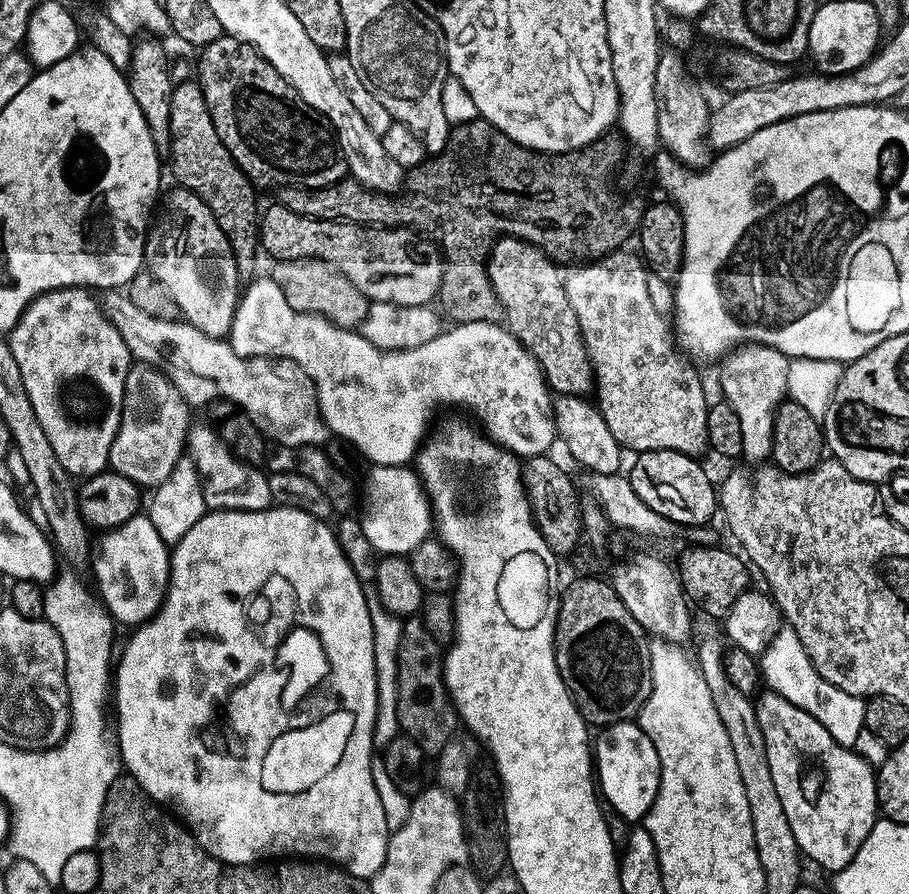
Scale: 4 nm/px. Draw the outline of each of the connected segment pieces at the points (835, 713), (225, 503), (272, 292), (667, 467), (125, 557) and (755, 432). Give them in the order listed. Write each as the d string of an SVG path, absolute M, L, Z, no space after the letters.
M781 627L766 646L766 650L760 653L758 659L763 683L771 691L782 694L782 698L794 702L794 706L798 706L802 710L806 710L806 714L818 718L818 722L822 722L822 726L826 726L826 730L830 730L832 737L843 748L853 747L859 732L865 728L864 700L859 696L846 694L846 690L838 690L838 686L826 682L826 678L822 678L822 674L818 674L818 670L810 662L798 634L792 627Z
M193 423L188 429L186 448L202 477L204 503L209 509L222 512L261 512L264 508L273 507L268 476L257 465L239 460L232 449L221 440L220 433L211 423Z
M264 278L243 289L232 319L230 343L240 356L281 356L298 362L298 366L302 366L316 383L320 413L328 424L329 433L356 445L361 457L365 461L372 460L368 462L373 465L407 465L425 439L428 423L436 408L443 404L476 412L475 419L482 425L483 431L500 447L516 456L531 458L545 455L558 433L554 400L544 381L540 363L509 334L507 327L499 323L487 320L453 323L451 327L449 332L448 329L441 331L440 335L430 338L430 342L422 342L422 346L414 350L382 352L359 331L339 328L320 316L294 310L276 283L271 278Z
M650 450L639 453L632 464L632 472L627 473L633 484L634 493L662 518L669 519L677 526L699 529L707 525L707 520L718 512L718 488L708 477L708 472L699 464L695 455L678 450Z
M137 514L122 526L107 529L101 536L104 537L100 544L98 540L90 564L91 571L96 571L96 580L100 583L98 595L117 625L139 626L164 604L164 595L168 593L169 545L158 538L154 522L150 522L144 514Z
M742 344L719 361L723 399L742 422L742 456L767 461L772 454L772 435L777 407L788 396L789 357L765 344Z

